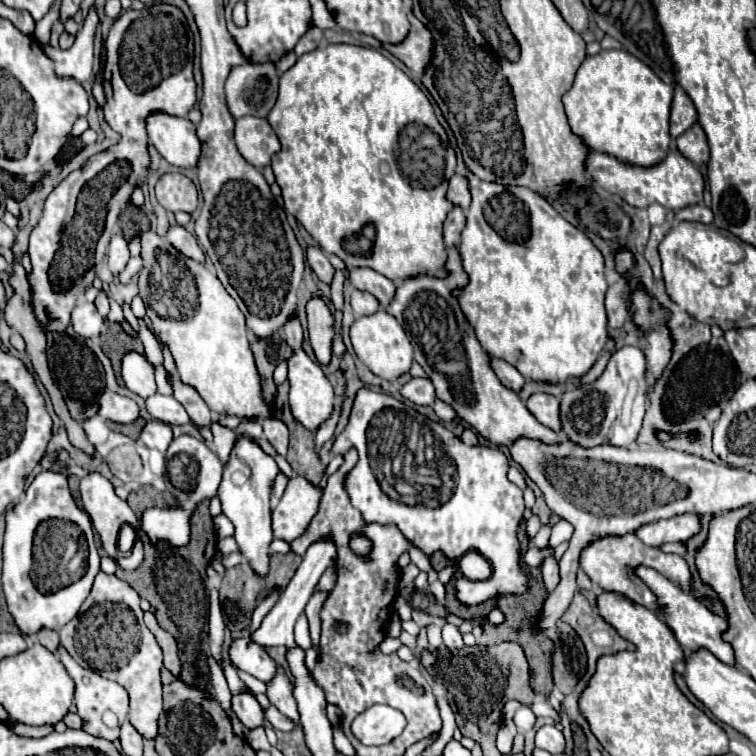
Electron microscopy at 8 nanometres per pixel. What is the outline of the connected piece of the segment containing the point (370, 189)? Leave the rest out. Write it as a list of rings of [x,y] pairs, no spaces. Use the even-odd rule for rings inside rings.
[[[328,44],[324,48],[316,48],[316,50],[300,56],[296,60],[296,64],[280,76],[278,100],[268,114],[268,122],[274,128],[276,136],[280,138],[280,144],[282,144],[282,150],[278,154],[274,154],[274,158],[272,158],[272,170],[274,170],[278,186],[282,188],[284,206],[308,230],[308,234],[314,238],[314,242],[324,252],[336,254],[338,258],[342,258],[346,262],[348,268],[350,266],[368,266],[368,268],[388,276],[390,280],[404,280],[404,278],[410,278],[416,274],[444,276],[442,266],[446,262],[446,248],[444,248],[444,240],[442,240],[442,224],[444,224],[446,214],[452,210],[452,204],[446,200],[446,186],[456,168],[456,154],[448,146],[448,136],[446,136],[444,128],[438,124],[438,120],[434,116],[434,108],[432,108],[430,100],[426,98],[426,94],[398,66],[394,66],[390,62],[390,58],[386,58],[382,52],[378,52],[374,48],[352,46],[352,44],[336,44],[336,46]],[[370,222],[376,228],[376,238],[374,238],[370,254],[368,256],[350,254],[344,248],[344,242],[348,238],[358,236],[362,232],[362,228]]]

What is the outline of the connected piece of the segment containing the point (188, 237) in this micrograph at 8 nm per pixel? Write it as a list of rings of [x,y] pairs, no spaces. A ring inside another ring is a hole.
[[[170,226],[168,232],[166,232],[166,240],[168,240],[178,252],[182,252],[184,256],[194,258],[194,260],[198,260],[198,262],[204,262],[204,252],[202,252],[202,248],[198,246],[196,238],[194,238],[186,228],[182,228],[182,226]]]

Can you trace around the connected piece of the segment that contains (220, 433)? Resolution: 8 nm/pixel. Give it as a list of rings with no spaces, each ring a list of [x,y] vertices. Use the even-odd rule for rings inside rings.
[[[214,420],[214,422],[212,422],[210,430],[212,430],[212,434],[214,434],[214,450],[216,450],[216,454],[226,462],[226,460],[228,460],[228,456],[230,456],[232,446],[234,446],[236,432],[234,432],[232,428],[228,428],[228,426],[220,424],[218,420]]]

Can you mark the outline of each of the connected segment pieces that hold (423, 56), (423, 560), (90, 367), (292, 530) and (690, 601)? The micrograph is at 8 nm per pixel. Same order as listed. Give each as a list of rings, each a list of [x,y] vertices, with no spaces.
[[[412,18],[412,24],[418,24],[418,26],[410,26],[410,32],[404,38],[404,42],[382,44],[382,48],[388,50],[398,60],[402,60],[410,70],[414,70],[420,76],[432,54],[432,34],[426,26],[422,26],[414,18]]]
[[[412,546],[410,550],[408,550],[408,554],[410,554],[410,560],[420,568],[420,570],[424,570],[424,572],[428,572],[432,566],[430,566],[430,560],[428,560],[428,556],[422,552],[422,550],[418,550],[416,546]]]
[[[54,334],[48,336],[48,346],[46,346],[46,354],[48,354],[48,364],[50,364],[50,372],[52,378],[56,382],[56,386],[60,388],[60,392],[70,398],[70,400],[78,400],[84,406],[90,406],[98,400],[98,396],[104,392],[106,388],[106,378],[104,378],[104,370],[102,364],[98,362],[96,354],[82,342],[76,340],[68,334]]]
[[[292,476],[284,490],[284,496],[272,510],[274,536],[286,542],[298,538],[310,524],[312,516],[316,514],[320,496],[322,496],[320,488],[312,486],[302,476]]]
[[[638,566],[634,568],[634,574],[638,574],[638,578],[642,578],[642,582],[654,592],[656,600],[658,600],[658,616],[666,622],[666,626],[674,632],[678,644],[682,646],[684,654],[690,654],[698,648],[706,648],[710,650],[718,660],[726,662],[726,664],[734,664],[734,652],[732,646],[728,642],[722,640],[722,632],[726,630],[726,620],[718,614],[714,614],[712,610],[708,610],[698,598],[694,598],[692,594],[684,592],[676,582],[668,580],[664,574],[660,574],[654,568],[648,566]]]

